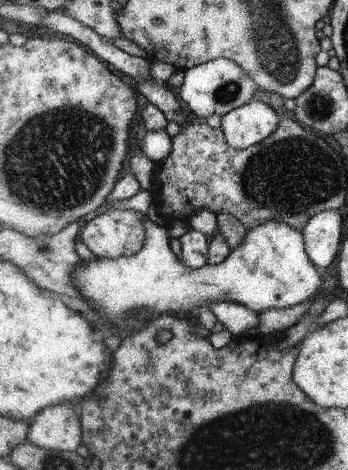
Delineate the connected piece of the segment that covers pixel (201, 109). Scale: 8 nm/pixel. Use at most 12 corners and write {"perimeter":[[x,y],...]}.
{"perimeter":[[219,58],[184,70],[175,94],[203,119],[253,100],[255,81]]}

